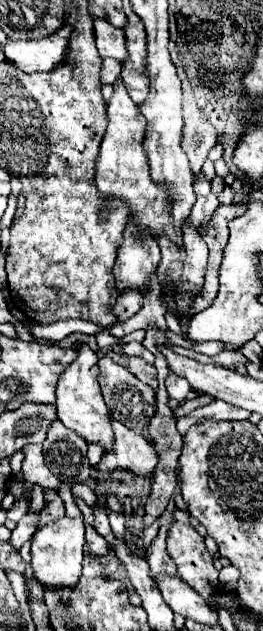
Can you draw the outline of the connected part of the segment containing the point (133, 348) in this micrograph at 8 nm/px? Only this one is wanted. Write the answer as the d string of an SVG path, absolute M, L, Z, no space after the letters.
M132 341L132 343L126 343L126 345L122 345L122 347L124 347L124 353L126 353L126 355L138 355L138 357L146 359L148 363L154 363L154 355L152 355L142 343Z

